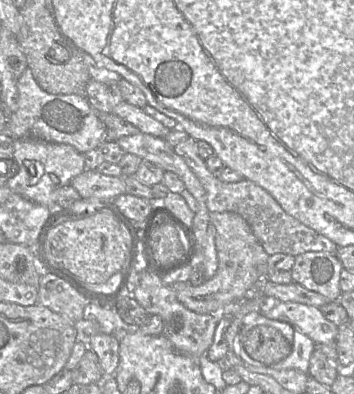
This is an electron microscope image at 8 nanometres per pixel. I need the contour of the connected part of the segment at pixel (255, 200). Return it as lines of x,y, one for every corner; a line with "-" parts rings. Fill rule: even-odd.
175,128
163,137
181,156
197,176
206,191
206,204
209,212
234,212
249,224
254,236
266,253
289,254
294,257
306,252
327,252
335,254
338,246
327,237
289,215
272,195
256,183
243,178
238,182
227,183
215,177
197,152
196,140
181,128

